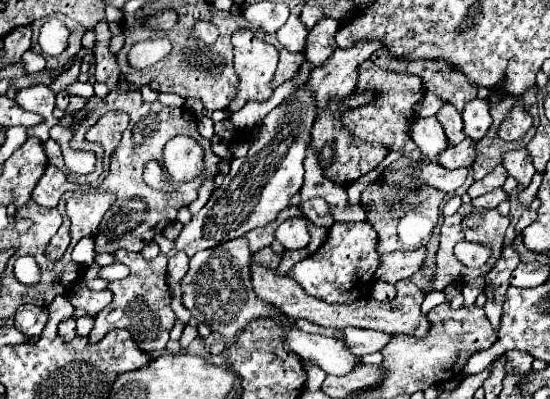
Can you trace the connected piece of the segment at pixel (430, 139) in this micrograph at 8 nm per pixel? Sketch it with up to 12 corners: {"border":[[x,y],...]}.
{"border":[[435,117],[417,119],[411,139],[427,159],[449,147]]}

